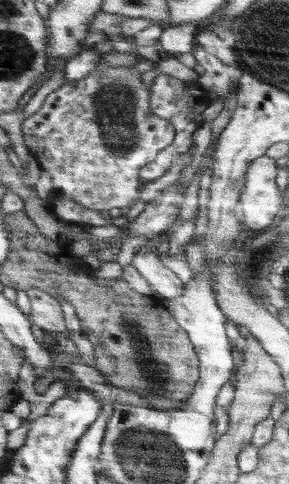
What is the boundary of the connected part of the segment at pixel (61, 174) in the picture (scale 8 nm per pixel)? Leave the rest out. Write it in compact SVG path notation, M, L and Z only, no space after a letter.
M127 57L125 59L126 61L122 67L104 66L100 70L96 67L86 77L64 83L57 90L50 92L46 96L40 110L32 114L21 124L24 142L29 152L34 154L34 158L36 158L36 162L40 165L41 170L46 170L51 175L55 192L64 194L64 198L74 200L74 202L78 202L84 208L92 211L109 211L111 208L120 208L125 211L134 205L138 199L138 194L141 192L142 185L145 183L140 178L140 168L152 162L162 149L172 143L175 137L175 129L172 126L172 122L156 116L156 114L150 111L150 87L142 83L142 73L130 69L133 65L133 60L127 59Z

